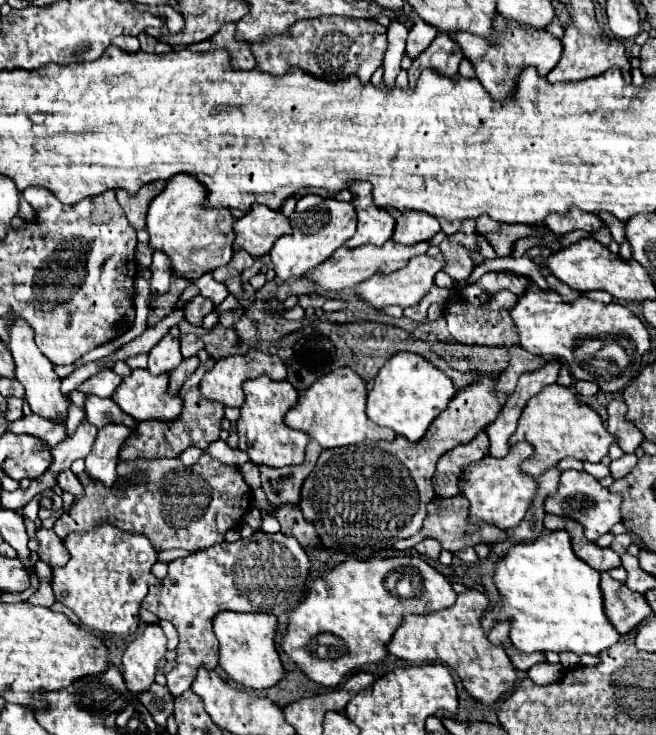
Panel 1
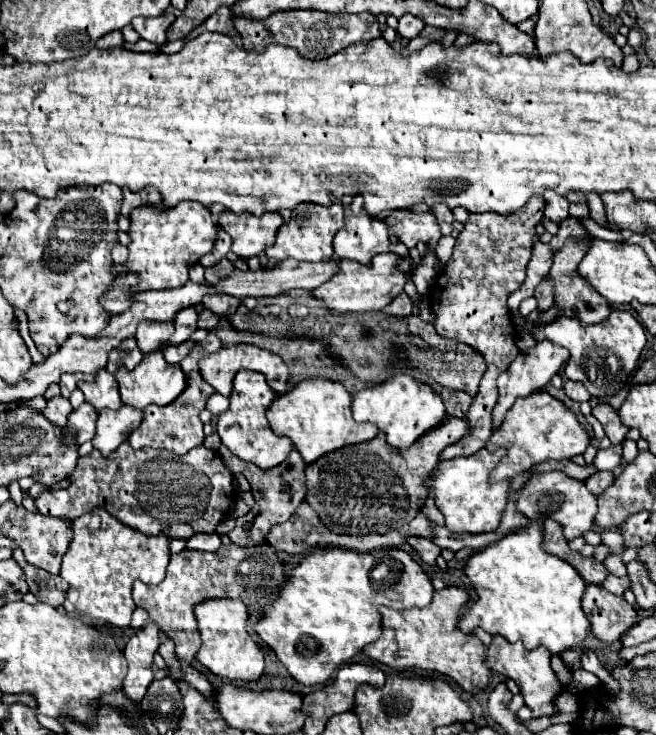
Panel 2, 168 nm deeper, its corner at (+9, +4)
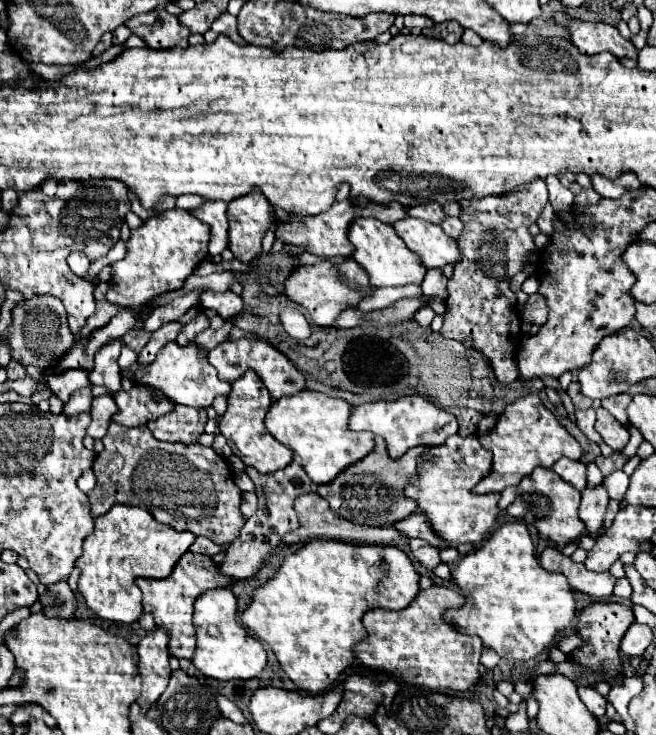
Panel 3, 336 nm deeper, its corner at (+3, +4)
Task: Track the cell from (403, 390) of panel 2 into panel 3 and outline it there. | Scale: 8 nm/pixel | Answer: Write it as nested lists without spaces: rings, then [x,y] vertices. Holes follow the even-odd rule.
[[[405,395],[395,401],[375,401],[375,403],[365,403],[355,407],[349,417],[349,429],[371,431],[373,435],[381,435],[387,443],[389,457],[397,459],[411,447],[443,445],[443,441],[449,435],[457,433],[457,419],[451,413],[437,409],[433,403],[425,401],[419,395]]]

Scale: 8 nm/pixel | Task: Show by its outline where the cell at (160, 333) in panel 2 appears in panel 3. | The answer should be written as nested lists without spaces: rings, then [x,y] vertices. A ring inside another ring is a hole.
[[[187,293],[187,295],[181,295],[179,301],[171,301],[167,305],[155,307],[149,313],[149,317],[143,321],[145,323],[145,331],[157,331],[163,323],[183,317],[193,305],[199,303],[199,297],[201,297],[201,293]]]

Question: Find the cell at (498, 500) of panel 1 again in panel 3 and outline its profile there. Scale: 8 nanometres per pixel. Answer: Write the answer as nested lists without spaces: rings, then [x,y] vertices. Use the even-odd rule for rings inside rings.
[[[451,435],[443,445],[429,447],[417,461],[417,473],[405,485],[405,497],[417,503],[417,511],[425,515],[427,523],[437,537],[449,545],[459,543],[481,543],[485,541],[495,525],[499,513],[499,493],[475,495],[471,489],[491,471],[491,453],[485,451],[477,437]]]

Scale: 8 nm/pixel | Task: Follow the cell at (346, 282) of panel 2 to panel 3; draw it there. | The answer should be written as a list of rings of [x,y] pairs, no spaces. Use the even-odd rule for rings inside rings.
[[[353,259],[341,263],[341,265],[333,265],[329,261],[317,263],[317,265],[303,265],[303,263],[295,263],[291,275],[285,279],[283,283],[283,293],[285,297],[289,297],[293,303],[305,307],[311,315],[311,321],[319,327],[331,327],[331,323],[339,317],[339,313],[343,313],[347,307],[355,307],[361,297],[357,291],[349,289],[347,285],[343,285],[339,281],[339,275],[345,275],[345,279],[349,283],[359,283],[363,287],[369,285],[367,273],[361,269],[361,265],[357,265]]]

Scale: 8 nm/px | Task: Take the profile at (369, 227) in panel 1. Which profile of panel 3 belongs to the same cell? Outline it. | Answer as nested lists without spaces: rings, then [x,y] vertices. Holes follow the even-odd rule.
[[[355,219],[349,229],[349,241],[355,245],[355,261],[367,271],[371,287],[403,287],[403,285],[421,285],[427,273],[425,265],[419,263],[419,255],[411,253],[401,237],[391,225],[385,225],[377,219]]]

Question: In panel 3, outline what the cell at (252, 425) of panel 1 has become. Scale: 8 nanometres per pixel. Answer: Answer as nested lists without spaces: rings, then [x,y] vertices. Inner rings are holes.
[[[247,371],[243,373],[243,377],[231,383],[231,393],[227,395],[227,411],[223,417],[219,417],[219,431],[227,439],[231,451],[241,457],[245,465],[255,467],[259,473],[275,473],[279,469],[285,469],[293,459],[291,449],[275,441],[263,425],[269,405],[271,397],[267,387],[263,385],[263,381],[259,381],[259,375],[255,371]]]

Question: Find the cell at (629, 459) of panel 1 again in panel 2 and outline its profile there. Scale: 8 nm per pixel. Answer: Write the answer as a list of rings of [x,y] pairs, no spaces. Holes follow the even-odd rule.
[[[597,471],[597,473],[593,473],[587,481],[585,481],[585,485],[587,485],[587,489],[591,491],[591,493],[595,493],[595,495],[601,495],[611,483],[613,483],[613,471]]]

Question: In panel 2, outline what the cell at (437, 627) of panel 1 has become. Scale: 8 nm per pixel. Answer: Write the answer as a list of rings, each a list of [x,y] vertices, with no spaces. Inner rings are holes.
[[[445,587],[435,591],[433,601],[423,609],[395,611],[389,607],[381,607],[383,615],[383,635],[363,649],[371,659],[389,665],[391,669],[407,669],[415,667],[421,671],[443,673],[459,683],[461,689],[469,693],[479,693],[489,683],[489,665],[487,665],[487,647],[469,633],[457,631],[457,621],[461,615],[461,607],[469,601],[469,593],[461,587]]]

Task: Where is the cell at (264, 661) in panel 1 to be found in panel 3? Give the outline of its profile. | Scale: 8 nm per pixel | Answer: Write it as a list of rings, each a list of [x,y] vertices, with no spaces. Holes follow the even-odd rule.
[[[213,589],[205,591],[195,601],[193,611],[193,625],[197,647],[191,657],[191,663],[205,675],[217,681],[231,681],[231,679],[253,679],[257,677],[265,663],[267,653],[259,639],[249,635],[241,623],[237,623],[237,599],[229,589]]]

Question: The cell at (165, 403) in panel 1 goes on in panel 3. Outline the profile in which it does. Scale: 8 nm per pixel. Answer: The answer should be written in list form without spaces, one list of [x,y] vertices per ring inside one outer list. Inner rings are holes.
[[[169,341],[159,353],[157,359],[147,365],[147,367],[139,367],[137,363],[131,365],[133,369],[127,369],[123,375],[129,377],[135,383],[143,383],[149,385],[153,389],[163,391],[171,401],[175,401],[177,405],[189,405],[195,409],[207,409],[211,407],[213,399],[217,395],[227,395],[231,385],[227,381],[221,381],[217,377],[215,367],[207,361],[207,353],[195,343],[191,341],[189,345],[179,345],[177,341]]]

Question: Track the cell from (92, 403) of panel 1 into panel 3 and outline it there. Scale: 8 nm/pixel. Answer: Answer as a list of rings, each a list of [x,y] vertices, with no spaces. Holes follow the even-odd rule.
[[[109,341],[95,353],[95,363],[89,371],[89,381],[93,385],[105,385],[111,393],[121,389],[121,369],[117,365],[117,357],[121,351],[121,341]]]

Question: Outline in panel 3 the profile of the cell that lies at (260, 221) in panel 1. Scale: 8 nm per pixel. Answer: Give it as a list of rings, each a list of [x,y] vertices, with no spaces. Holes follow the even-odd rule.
[[[249,193],[229,203],[229,249],[235,259],[249,263],[261,253],[265,231],[273,225],[271,205],[263,193]]]

